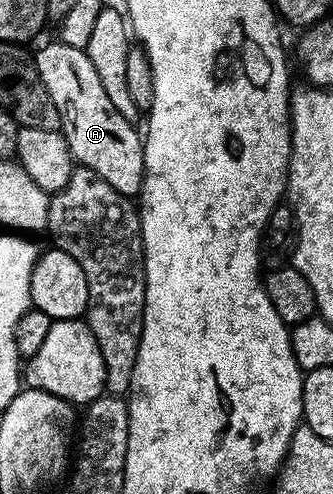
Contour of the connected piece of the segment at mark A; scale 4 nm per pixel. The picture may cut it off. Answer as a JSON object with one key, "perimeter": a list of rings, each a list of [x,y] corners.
{"perimeter":[[[59,40],[48,42],[40,51],[35,51],[36,67],[38,76],[46,88],[48,98],[54,100],[54,104],[60,113],[60,125],[64,139],[70,144],[70,152],[73,159],[79,165],[90,168],[110,184],[118,192],[126,196],[139,195],[140,189],[144,187],[144,143],[141,135],[136,135],[137,127],[110,104],[110,96],[102,88],[102,80],[98,80],[98,72],[94,72],[94,64],[90,64],[87,49],[79,50],[70,48],[70,44]]]}

